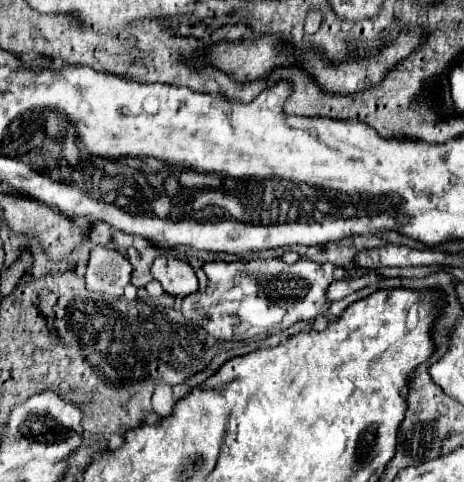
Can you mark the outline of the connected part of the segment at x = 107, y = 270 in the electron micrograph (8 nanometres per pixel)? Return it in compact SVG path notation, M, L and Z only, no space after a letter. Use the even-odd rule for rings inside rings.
M97 246L90 253L85 273L86 287L92 292L122 296L124 286L130 282L130 274L132 266L122 252Z

